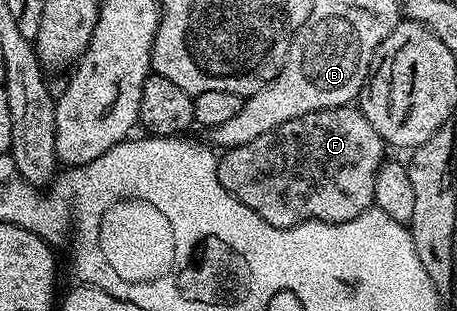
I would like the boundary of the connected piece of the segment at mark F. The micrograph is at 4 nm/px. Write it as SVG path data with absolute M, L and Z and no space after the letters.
M354 105L333 107L296 117L277 130L256 137L256 141L248 141L248 145L223 150L218 160L218 176L220 185L224 185L232 197L264 217L268 225L295 227L309 219L319 219L321 223L343 223L374 207L376 177L387 158L386 151L387 144L382 142L380 133L372 129L361 109Z

